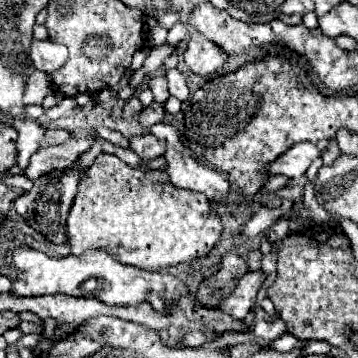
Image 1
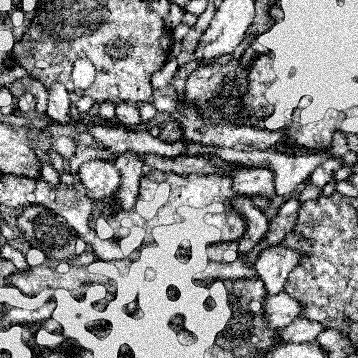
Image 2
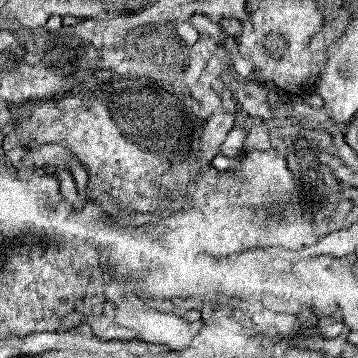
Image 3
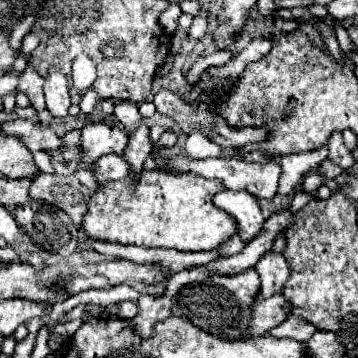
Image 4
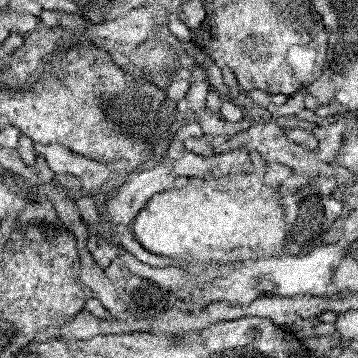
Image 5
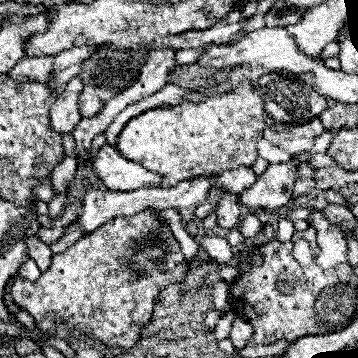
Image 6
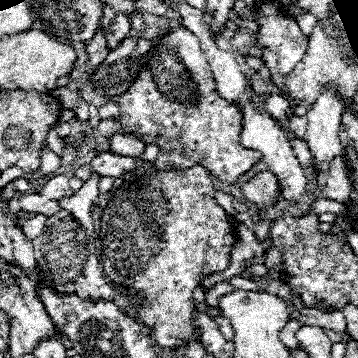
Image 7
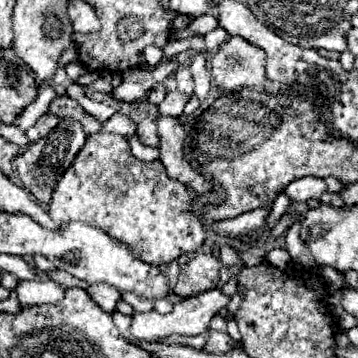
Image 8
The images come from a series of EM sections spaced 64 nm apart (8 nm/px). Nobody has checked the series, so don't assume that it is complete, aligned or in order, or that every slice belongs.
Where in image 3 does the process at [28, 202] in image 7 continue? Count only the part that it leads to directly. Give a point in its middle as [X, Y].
[200, 53]

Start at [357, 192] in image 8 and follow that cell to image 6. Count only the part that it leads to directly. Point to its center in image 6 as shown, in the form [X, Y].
[28, 270]

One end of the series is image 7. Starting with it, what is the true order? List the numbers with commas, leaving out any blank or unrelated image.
7, 3, 8, 1, 5, 6, 4, 2

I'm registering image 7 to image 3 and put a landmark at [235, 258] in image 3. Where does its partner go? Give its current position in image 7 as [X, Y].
[234, 108]

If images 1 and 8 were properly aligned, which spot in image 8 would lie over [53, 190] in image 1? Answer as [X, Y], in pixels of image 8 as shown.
[54, 157]

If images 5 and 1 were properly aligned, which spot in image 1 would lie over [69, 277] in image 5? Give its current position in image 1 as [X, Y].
[288, 277]

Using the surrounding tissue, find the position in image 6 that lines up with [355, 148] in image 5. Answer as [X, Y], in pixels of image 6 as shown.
[357, 156]

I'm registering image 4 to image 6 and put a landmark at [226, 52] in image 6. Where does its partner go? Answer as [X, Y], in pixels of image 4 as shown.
[96, 286]

